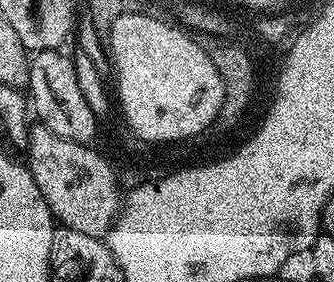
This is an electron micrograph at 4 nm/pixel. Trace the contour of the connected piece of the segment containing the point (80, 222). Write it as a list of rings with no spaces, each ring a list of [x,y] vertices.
[[[34,124],[30,128],[24,162],[32,172],[32,180],[36,180],[36,188],[40,188],[40,196],[44,196],[54,215],[55,223],[84,232],[84,236],[105,239],[118,216],[120,189],[110,174],[111,159],[106,154],[97,154],[92,147],[64,140],[48,127]]]

